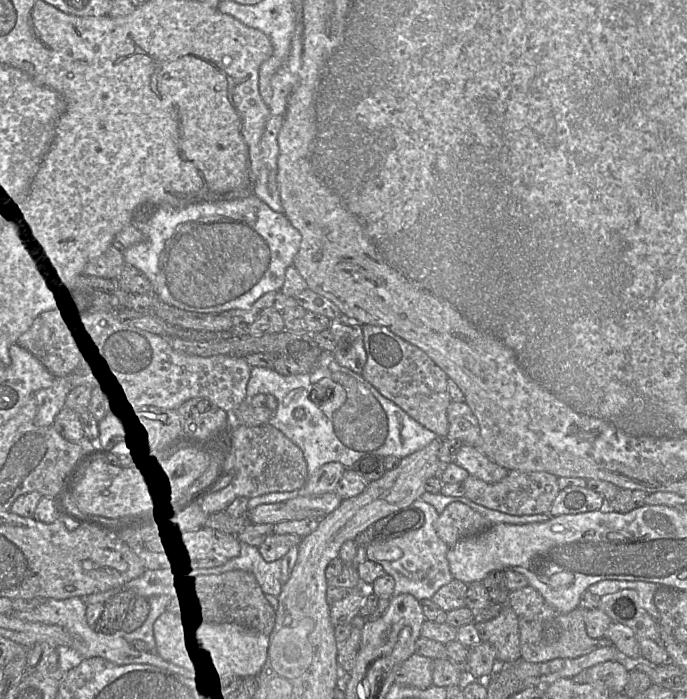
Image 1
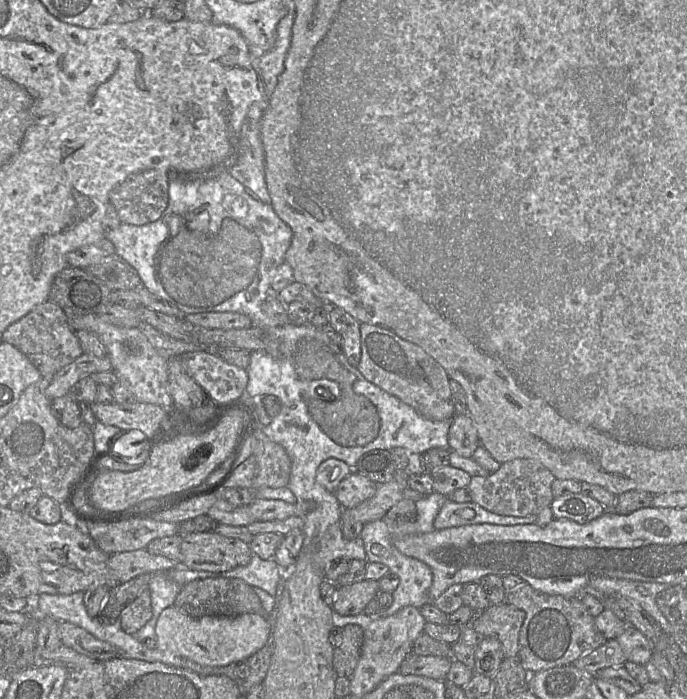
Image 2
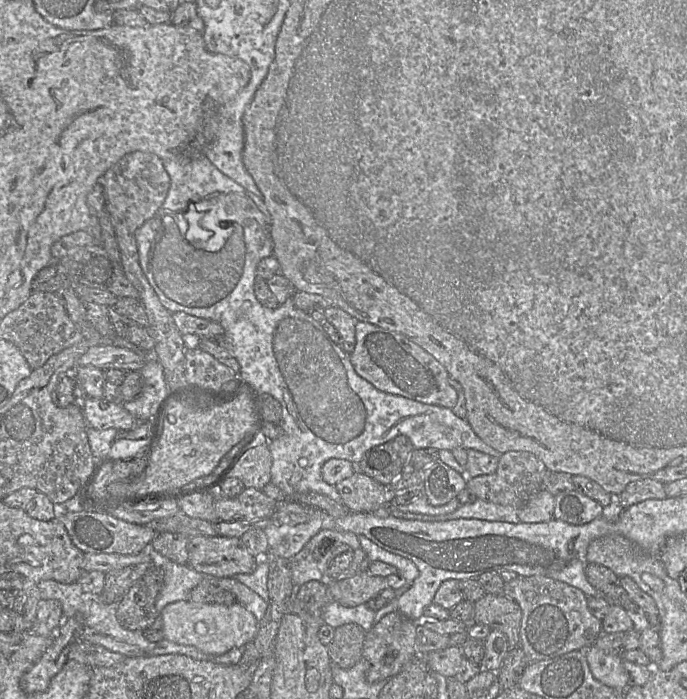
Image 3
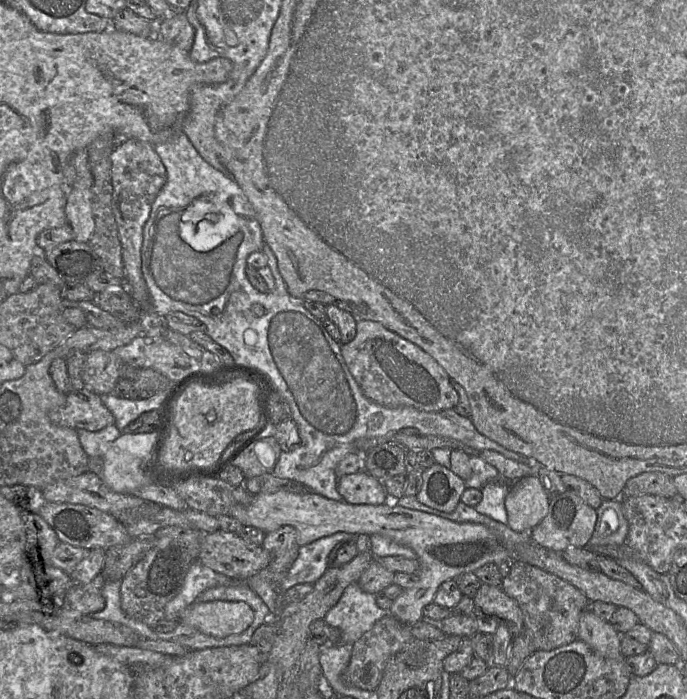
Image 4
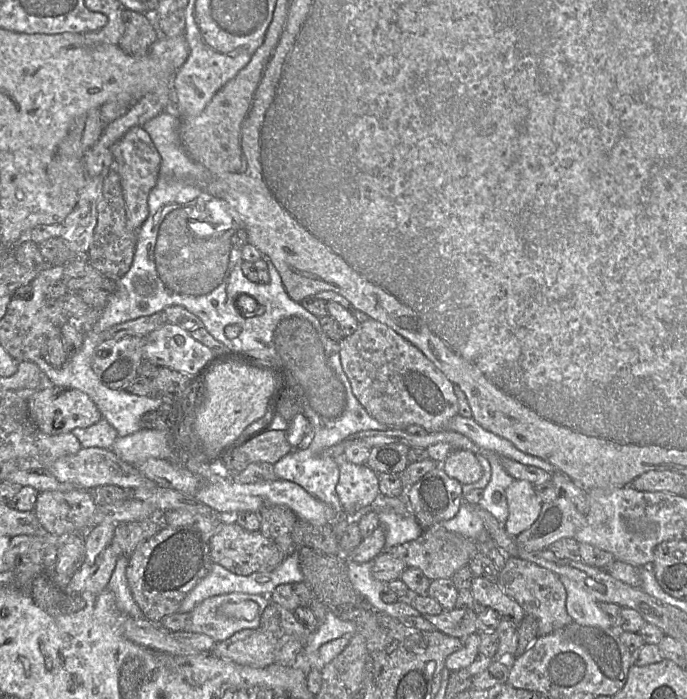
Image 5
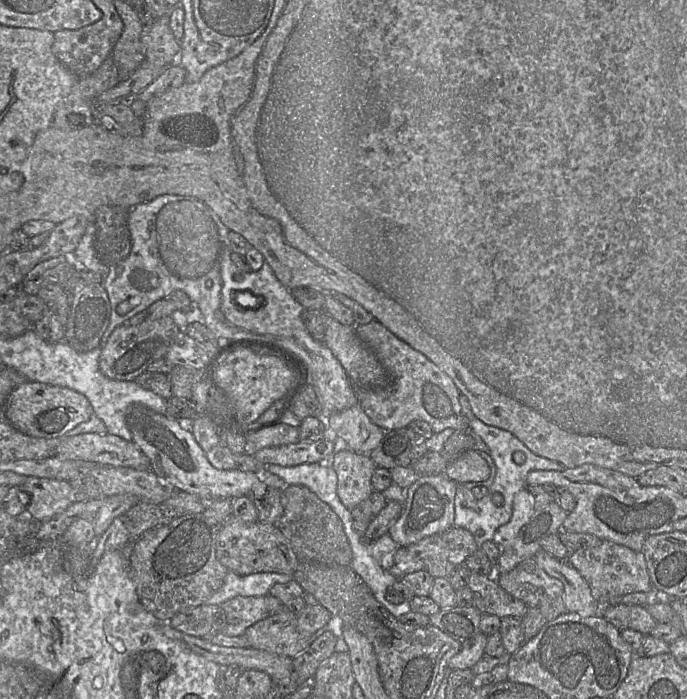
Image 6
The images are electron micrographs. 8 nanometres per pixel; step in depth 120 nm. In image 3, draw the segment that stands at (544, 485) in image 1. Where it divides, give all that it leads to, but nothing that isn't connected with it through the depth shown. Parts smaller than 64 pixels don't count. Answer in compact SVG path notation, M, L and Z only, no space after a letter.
M510 451L501 455L497 470L493 474L467 478L467 487L477 498L516 509L523 507L532 495L543 488L547 468L534 454L526 451Z

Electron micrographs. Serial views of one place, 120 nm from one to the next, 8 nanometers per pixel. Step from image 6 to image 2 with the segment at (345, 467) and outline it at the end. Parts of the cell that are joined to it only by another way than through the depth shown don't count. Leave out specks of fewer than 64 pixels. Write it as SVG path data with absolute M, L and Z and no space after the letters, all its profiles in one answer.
M351 472L341 480L334 495L343 509L349 509L371 498L376 489L377 485L369 478L358 472Z

